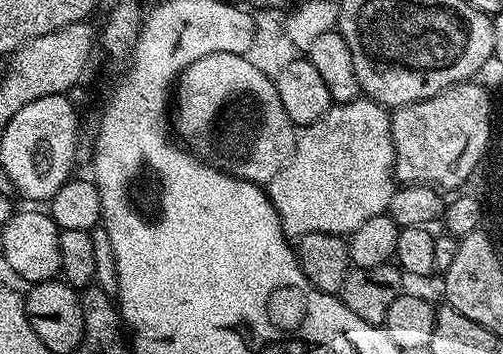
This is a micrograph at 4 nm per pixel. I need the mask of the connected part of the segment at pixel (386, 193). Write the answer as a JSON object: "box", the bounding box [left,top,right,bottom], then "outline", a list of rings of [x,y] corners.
{"box":[268,95,396,239],"outline":[[[365,95],[343,105],[331,104],[330,110],[316,123],[305,126],[297,134],[294,150],[286,168],[268,182],[270,201],[276,207],[282,230],[291,239],[309,233],[349,235],[376,215],[386,213],[396,188],[394,175],[394,144],[387,106],[379,105]]]}

